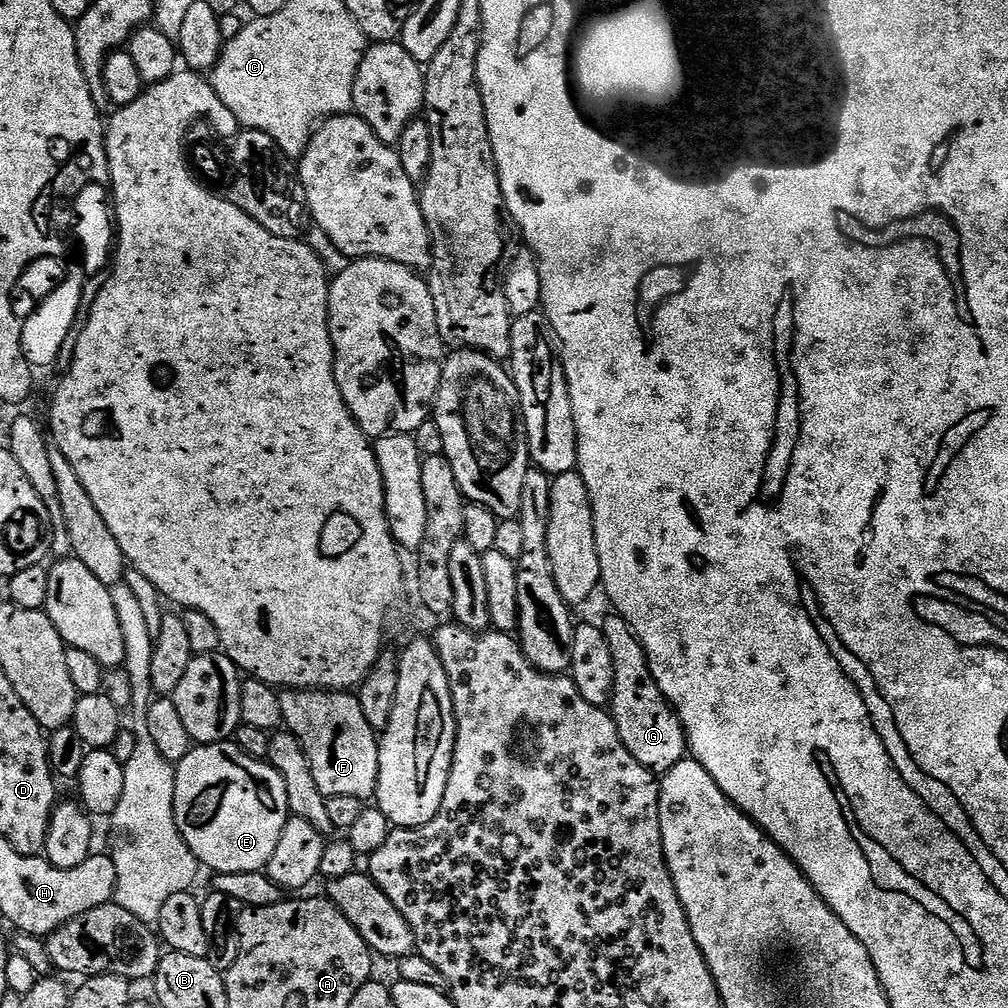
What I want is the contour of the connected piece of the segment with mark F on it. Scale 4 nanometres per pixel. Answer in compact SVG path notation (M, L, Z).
M284 694L279 699L287 731L298 738L320 793L333 800L371 801L376 795L378 782L380 740L370 722L366 722L366 714L359 699L352 694Z

